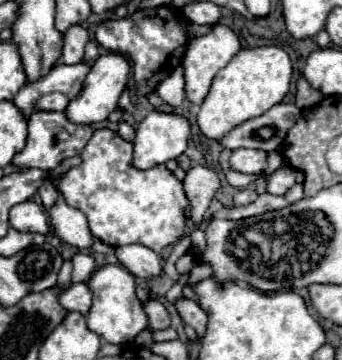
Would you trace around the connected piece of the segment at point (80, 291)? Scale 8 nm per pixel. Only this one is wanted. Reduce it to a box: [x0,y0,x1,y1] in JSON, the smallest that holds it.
[60,283,92,315]

